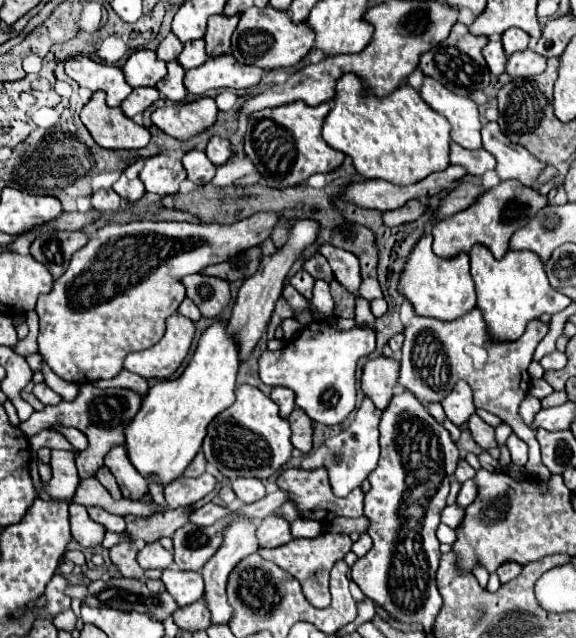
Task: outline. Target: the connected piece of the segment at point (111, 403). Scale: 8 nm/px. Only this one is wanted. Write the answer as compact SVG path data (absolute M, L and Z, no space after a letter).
M85 383L81 385L73 401L61 401L59 405L51 405L45 407L43 411L35 411L27 421L19 423L19 429L27 437L33 437L35 433L53 425L75 427L83 431L89 439L89 447L77 455L77 469L79 469L79 477L85 479L95 475L95 471L103 465L105 453L113 445L125 445L125 429L129 427L129 421L133 421L133 417L137 415L137 409L141 409L141 401L143 397L139 393L133 393L131 389L99 389L93 383Z

